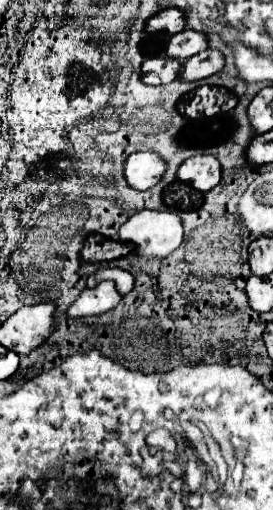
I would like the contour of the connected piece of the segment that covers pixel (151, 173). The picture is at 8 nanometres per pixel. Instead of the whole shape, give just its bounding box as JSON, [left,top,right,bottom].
[124,152,164,190]

